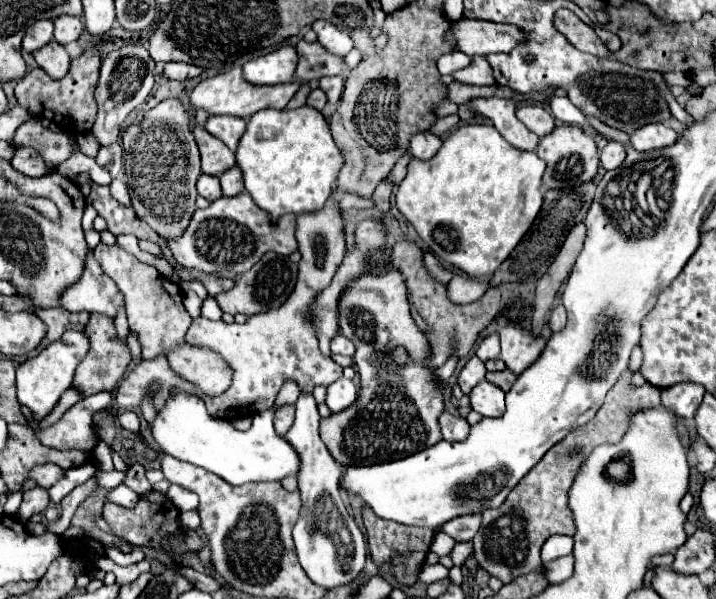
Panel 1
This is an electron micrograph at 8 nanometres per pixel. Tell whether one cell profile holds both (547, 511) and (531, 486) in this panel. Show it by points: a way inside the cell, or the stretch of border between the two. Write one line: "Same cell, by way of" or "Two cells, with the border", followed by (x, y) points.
Same cell, by way of (537, 500)

